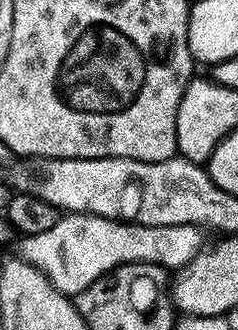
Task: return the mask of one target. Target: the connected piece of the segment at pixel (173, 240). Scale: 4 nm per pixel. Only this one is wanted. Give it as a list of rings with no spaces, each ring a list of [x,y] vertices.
[[[69,211],[58,216],[55,227],[39,231],[39,235],[22,236],[19,256],[31,263],[44,275],[64,297],[73,299],[82,293],[95,279],[99,279],[120,265],[130,265],[136,261],[160,265],[169,271],[176,271],[188,263],[195,254],[201,252],[202,230],[196,225],[172,225],[171,227],[151,227],[108,221],[93,213]]]

